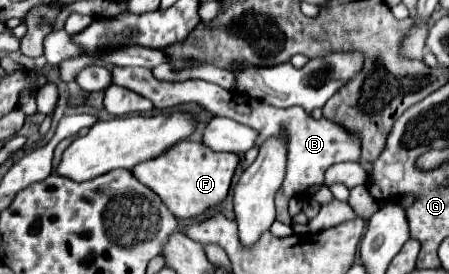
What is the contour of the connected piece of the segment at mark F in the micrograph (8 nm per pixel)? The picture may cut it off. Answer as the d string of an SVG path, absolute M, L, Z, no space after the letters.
M183 141L175 143L167 155L157 155L147 163L139 163L139 167L133 167L131 173L135 179L139 179L139 183L155 191L177 219L195 219L203 215L205 209L221 203L227 197L237 163L239 157L235 153L215 153L203 147L203 143Z

